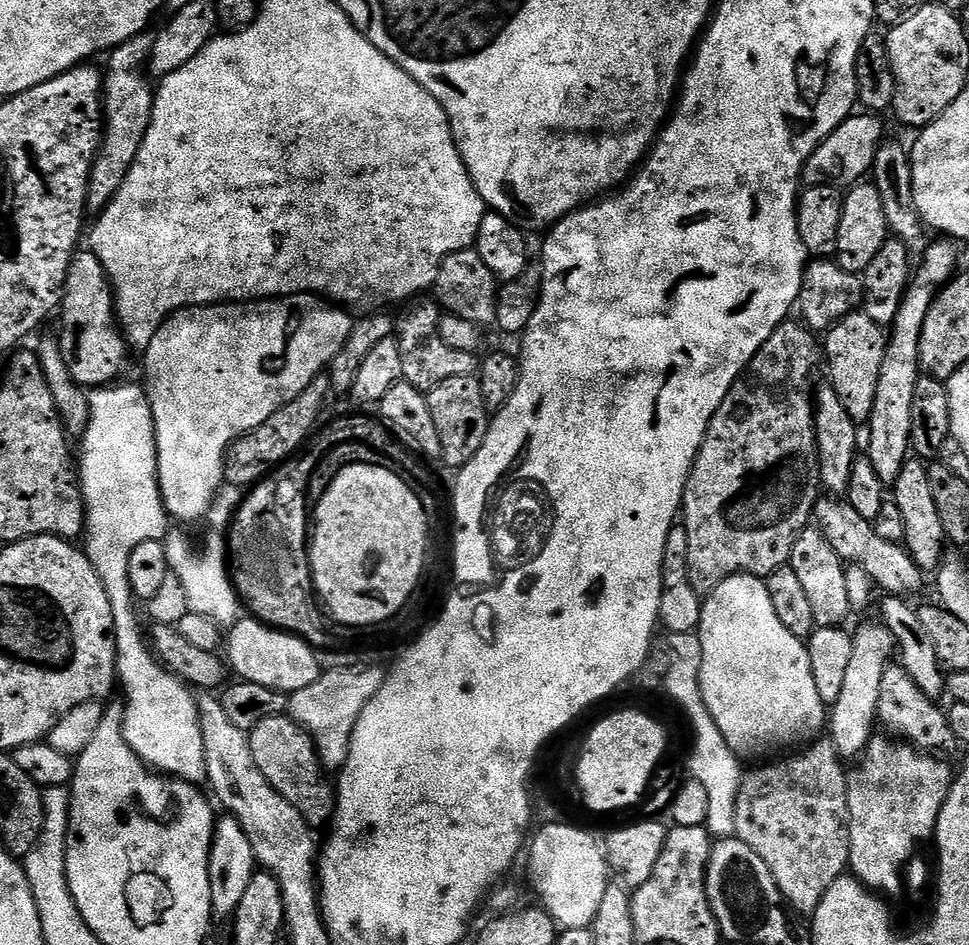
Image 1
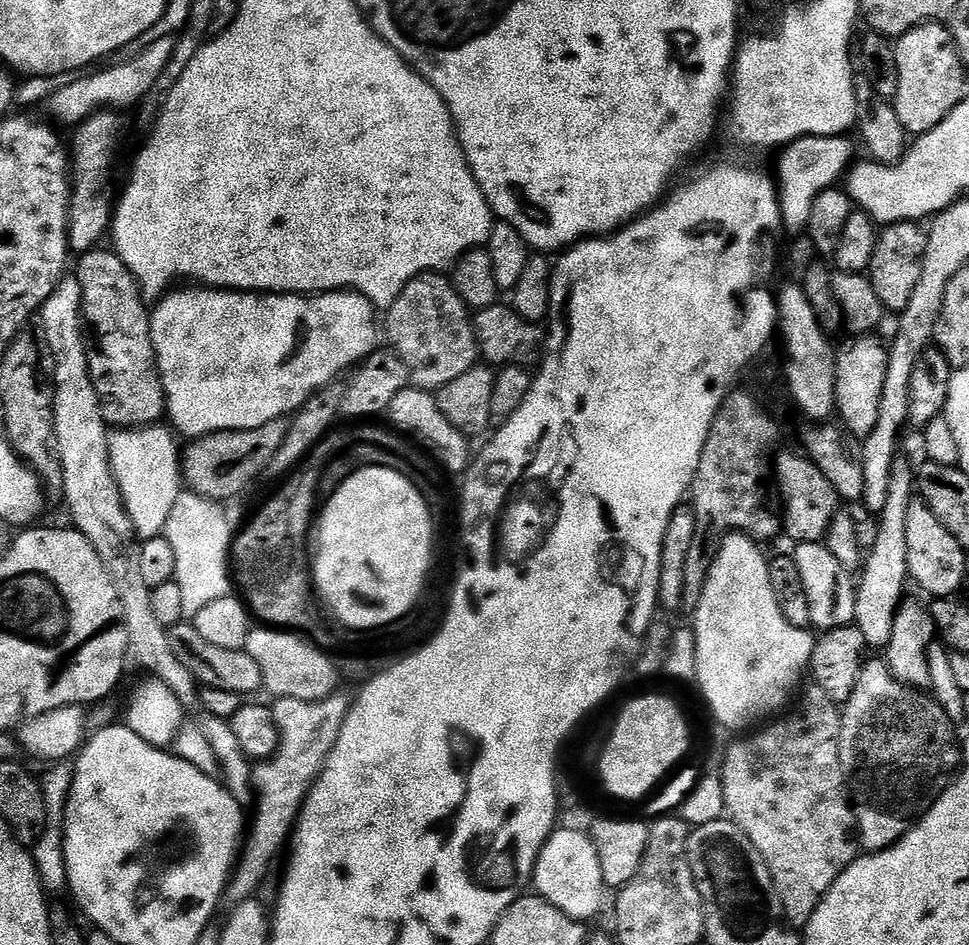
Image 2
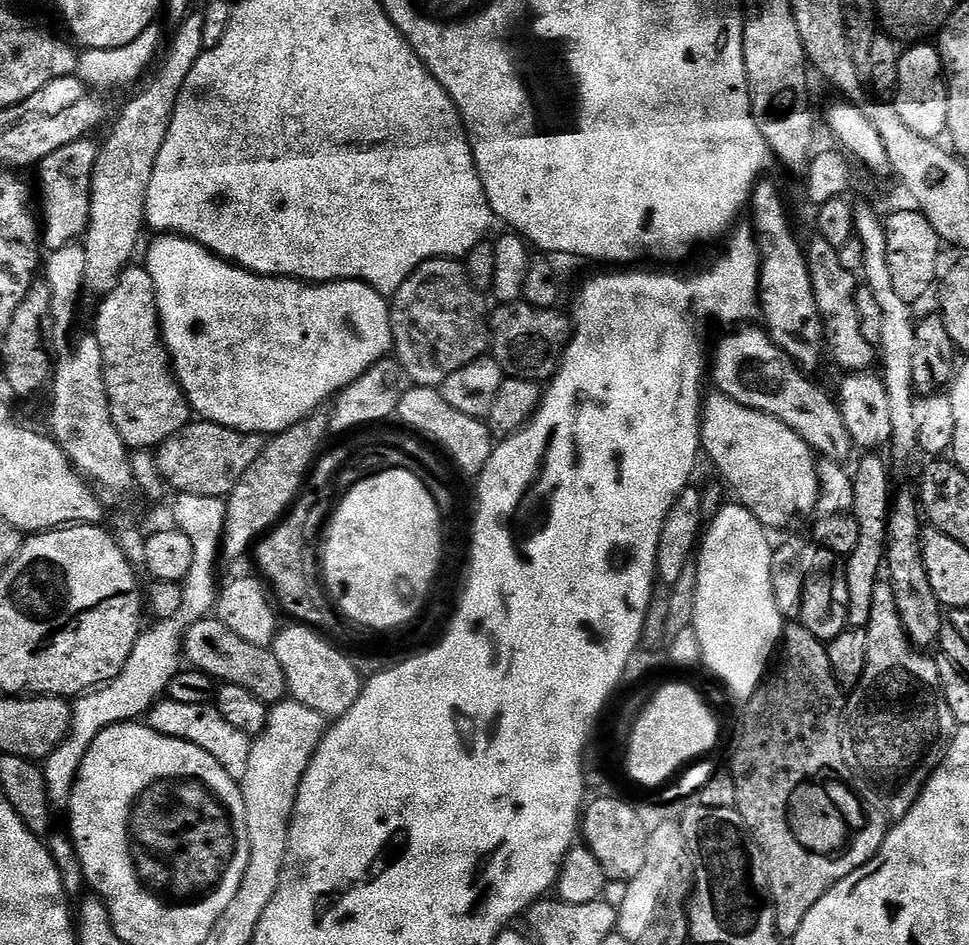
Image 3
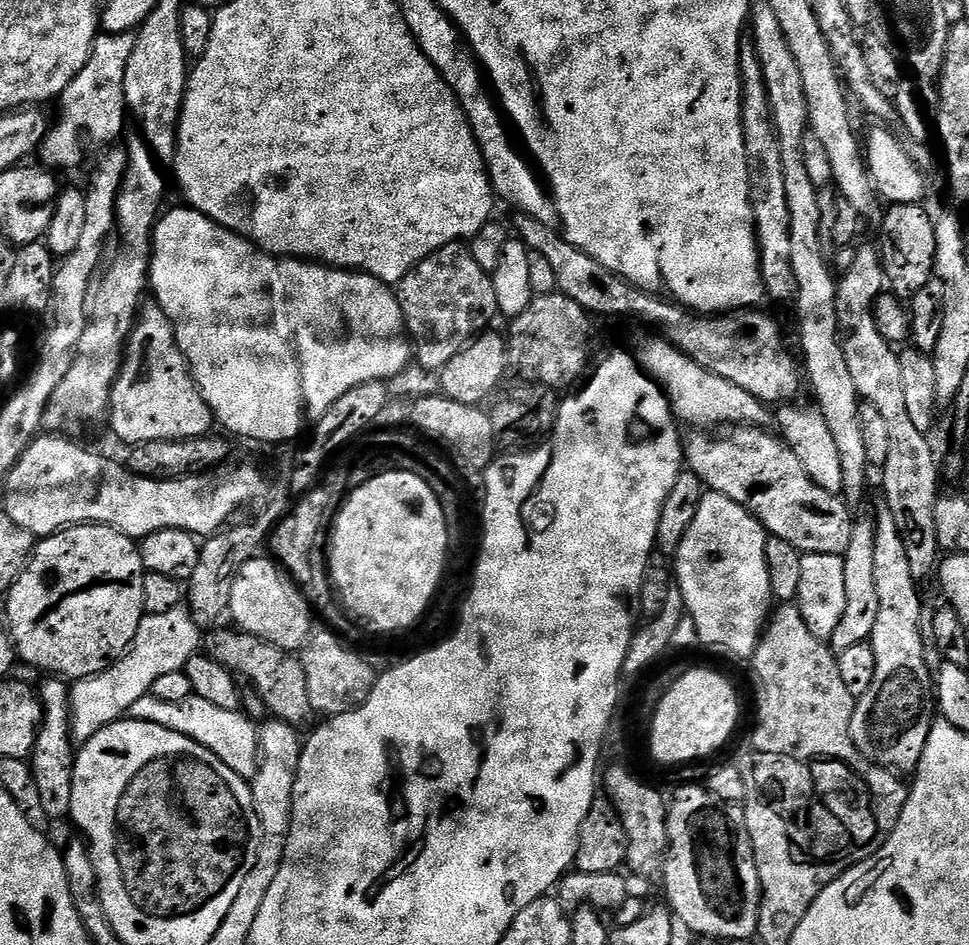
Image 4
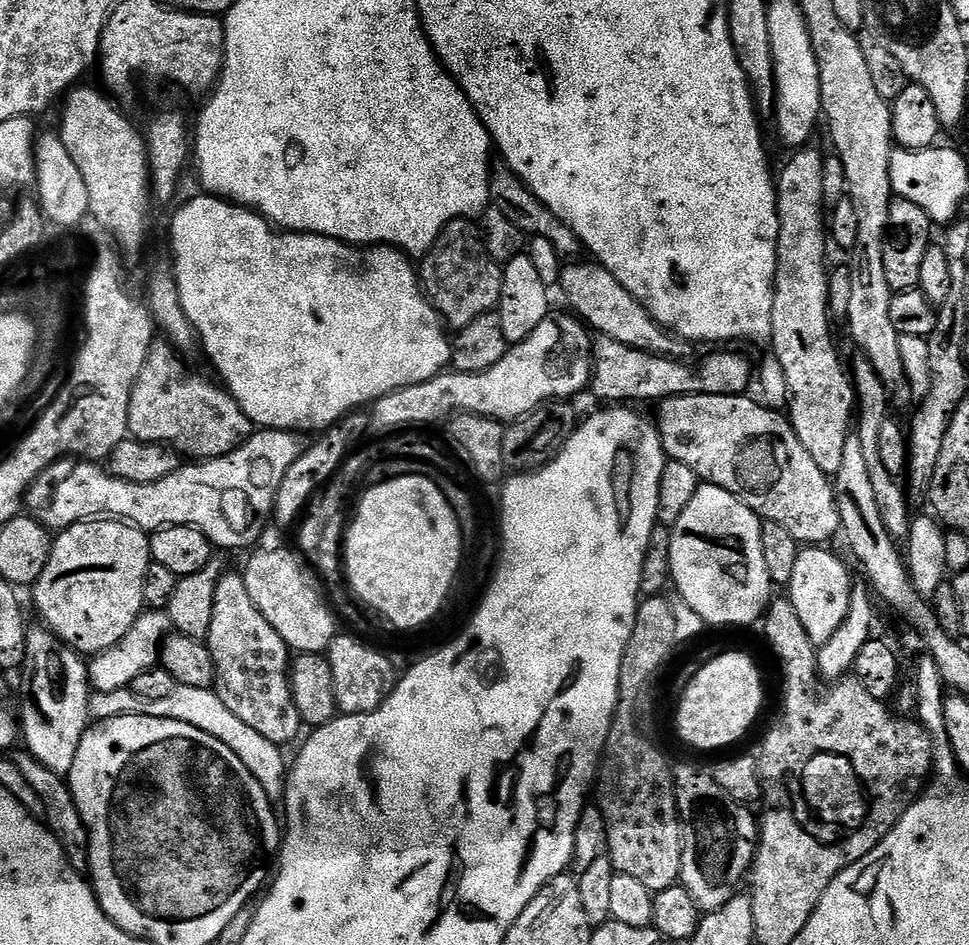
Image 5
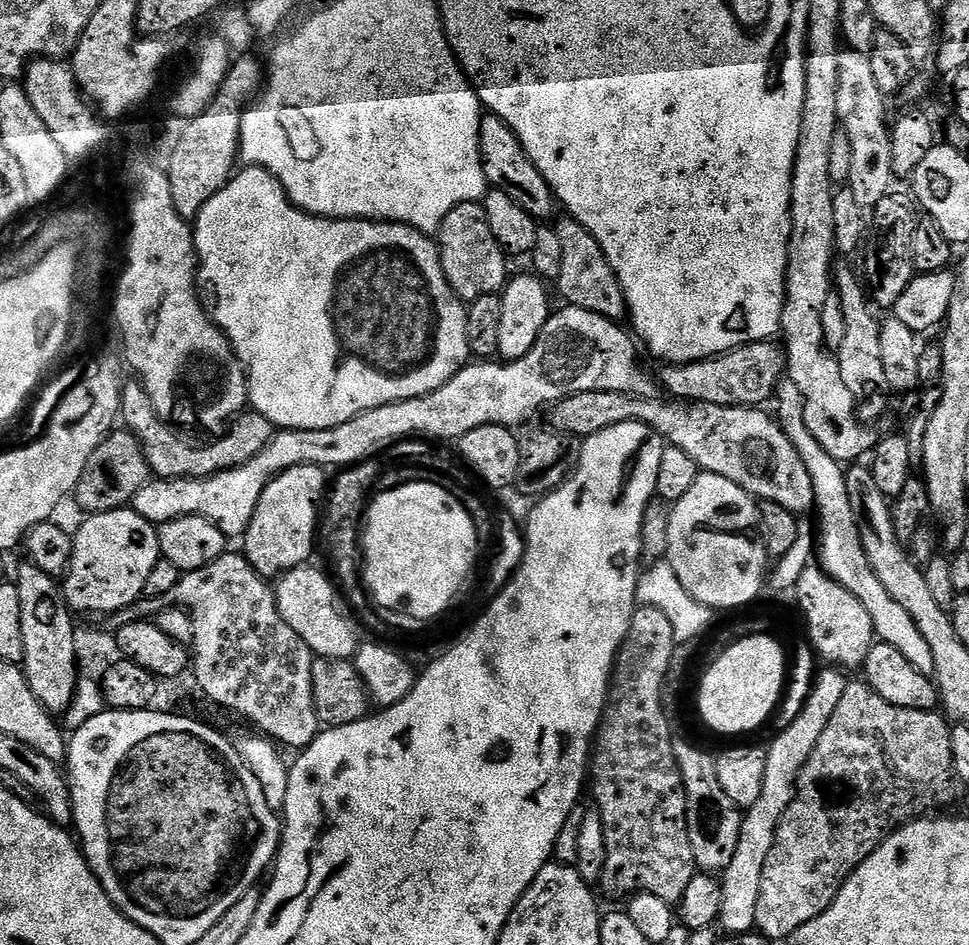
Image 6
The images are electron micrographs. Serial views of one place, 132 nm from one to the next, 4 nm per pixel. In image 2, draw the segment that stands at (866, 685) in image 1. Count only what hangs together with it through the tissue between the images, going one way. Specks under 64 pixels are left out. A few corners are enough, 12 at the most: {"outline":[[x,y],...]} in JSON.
{"outline":[[898,458],[880,533],[856,584],[869,649],[890,642],[909,583],[906,514],[914,468]]}

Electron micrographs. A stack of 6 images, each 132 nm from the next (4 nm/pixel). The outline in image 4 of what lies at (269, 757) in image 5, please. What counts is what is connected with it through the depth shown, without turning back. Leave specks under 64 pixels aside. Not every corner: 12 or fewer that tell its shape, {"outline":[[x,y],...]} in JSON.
{"outline":[[193,694],[138,698],[128,716],[166,726],[251,782],[258,728],[243,711]]}

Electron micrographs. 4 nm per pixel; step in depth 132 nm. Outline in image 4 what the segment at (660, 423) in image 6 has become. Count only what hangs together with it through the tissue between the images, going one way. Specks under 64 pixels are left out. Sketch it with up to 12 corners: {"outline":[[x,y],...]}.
{"outline":[[696,430],[687,471],[768,536],[843,556],[849,505],[779,435]]}

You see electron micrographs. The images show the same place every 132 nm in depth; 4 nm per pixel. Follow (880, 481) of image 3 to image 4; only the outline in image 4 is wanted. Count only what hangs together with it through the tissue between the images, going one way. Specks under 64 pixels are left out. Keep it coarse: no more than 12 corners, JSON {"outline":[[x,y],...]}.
{"outline":[[871,515],[855,517],[844,551],[846,610],[839,654],[869,642],[878,622]]}

